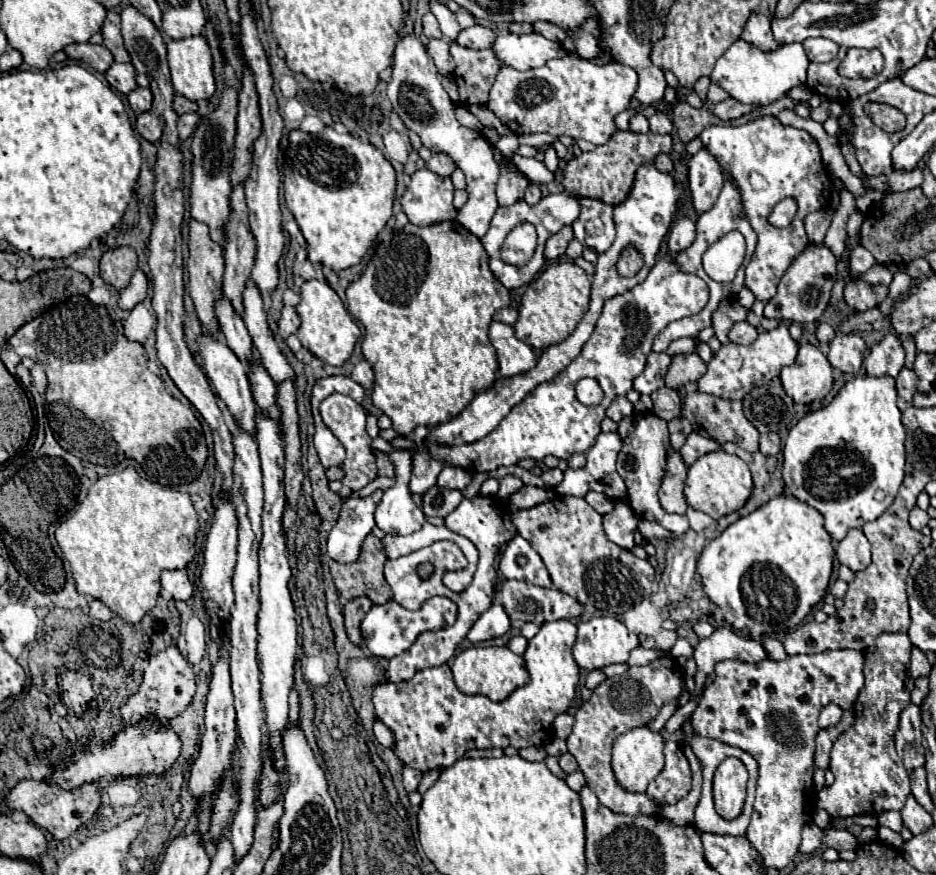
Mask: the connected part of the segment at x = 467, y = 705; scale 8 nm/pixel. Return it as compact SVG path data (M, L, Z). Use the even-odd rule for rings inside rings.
M554 620L544 622L538 630L538 634L528 640L528 648L524 652L524 664L530 672L530 682L518 690L514 690L506 700L492 702L490 698L476 694L468 696L462 694L452 678L450 666L442 664L438 668L426 668L420 670L412 680L406 682L384 682L378 684L372 692L374 712L380 722L384 722L394 732L394 752L396 756L410 768L422 770L424 774L430 770L444 770L452 766L456 760L464 756L466 750L472 748L500 748L506 746L514 748L528 748L528 746L540 746L544 744L544 734L552 728L552 722L558 714L566 712L572 700L576 698L576 684L580 668L572 658L572 646L576 642L576 624L570 620Z

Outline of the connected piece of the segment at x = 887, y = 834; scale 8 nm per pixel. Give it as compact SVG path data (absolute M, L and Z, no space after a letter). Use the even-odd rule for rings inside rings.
M878 827L878 839L886 844L895 848L900 848L904 843L900 833L896 833L886 827Z

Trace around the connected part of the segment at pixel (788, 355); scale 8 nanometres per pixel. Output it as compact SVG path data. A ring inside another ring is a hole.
M780 324L774 330L762 332L752 344L746 344L746 346L732 344L732 342L722 344L722 348L714 352L712 360L708 362L708 372L696 384L698 384L698 390L702 390L704 394L714 394L726 400L742 400L752 388L764 386L766 382L776 378L782 368L792 366L796 360L796 354L798 354L796 340L792 340L792 336L788 334L788 328Z

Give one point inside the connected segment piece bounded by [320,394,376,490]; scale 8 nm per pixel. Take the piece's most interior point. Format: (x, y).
(347, 420)

